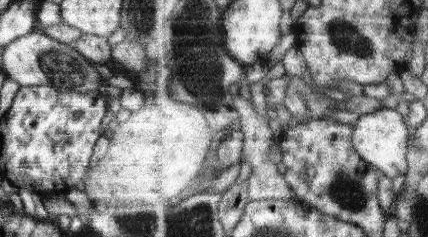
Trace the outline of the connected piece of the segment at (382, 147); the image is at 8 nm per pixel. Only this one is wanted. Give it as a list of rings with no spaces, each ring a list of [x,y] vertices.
[[[384,108],[372,114],[360,116],[356,123],[354,144],[356,149],[384,174],[394,179],[405,176],[410,170],[408,162],[408,152],[410,152],[410,140],[412,140],[412,130],[406,121],[406,115],[392,108]]]

